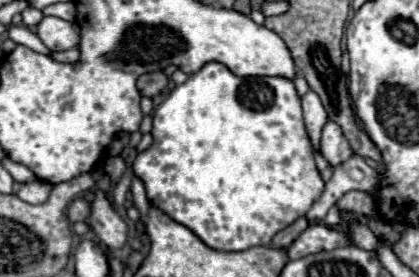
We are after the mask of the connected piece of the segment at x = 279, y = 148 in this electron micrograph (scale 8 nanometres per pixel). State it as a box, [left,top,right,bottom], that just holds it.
[132,62,324,252]

